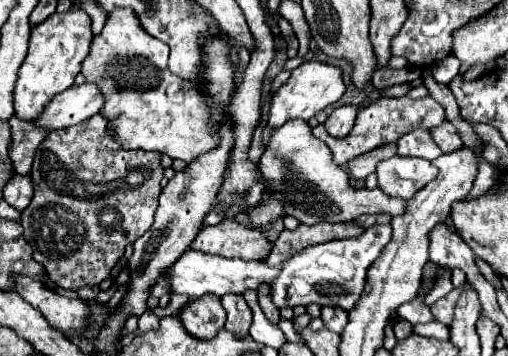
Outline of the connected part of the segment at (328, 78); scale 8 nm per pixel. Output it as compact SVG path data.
M320 61L302 63L300 67L296 67L292 71L290 79L272 95L268 123L262 129L262 143L266 145L270 131L276 131L288 119L304 119L306 121L306 119L314 117L318 111L326 109L328 105L334 105L344 95L344 91L346 91L346 87L344 87L344 81L342 81L342 69L340 67L332 67L332 65L320 63Z

